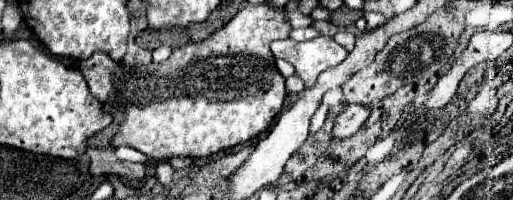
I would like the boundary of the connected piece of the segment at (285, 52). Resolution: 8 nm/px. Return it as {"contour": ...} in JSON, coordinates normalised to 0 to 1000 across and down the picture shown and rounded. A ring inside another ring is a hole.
{"contour":[[[620,180],[600,210],[573,210],[558,190],[530,210],[526,240],[538,290],[554,290],[573,330],[577,380],[585,380],[596,430],[612,420],[628,350],[659,330],[678,280],[678,260],[643,180]]]}

